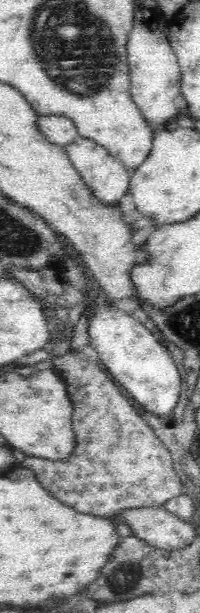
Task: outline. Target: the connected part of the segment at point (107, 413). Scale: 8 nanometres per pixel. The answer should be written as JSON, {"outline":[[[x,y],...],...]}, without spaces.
{"outline":[[[71,350],[51,361],[54,367],[64,373],[66,390],[73,404],[71,430],[74,430],[75,446],[72,454],[64,460],[26,458],[22,465],[34,472],[40,486],[58,502],[76,512],[109,518],[122,509],[158,507],[178,499],[183,492],[183,483],[178,474],[174,473],[170,451],[158,441],[156,432],[140,417],[130,400],[122,395],[113,379],[91,363],[82,351]]]}

